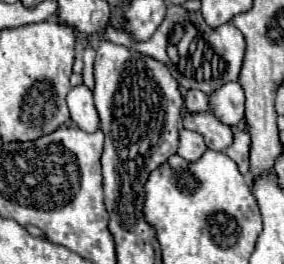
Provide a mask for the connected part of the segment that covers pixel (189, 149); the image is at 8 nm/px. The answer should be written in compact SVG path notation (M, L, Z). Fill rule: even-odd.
M180 128L180 146L178 146L178 154L188 160L194 162L198 160L206 150L204 138L198 132L190 132L186 128Z

